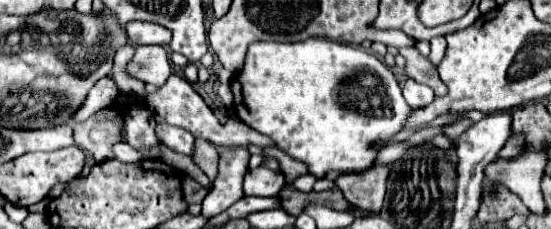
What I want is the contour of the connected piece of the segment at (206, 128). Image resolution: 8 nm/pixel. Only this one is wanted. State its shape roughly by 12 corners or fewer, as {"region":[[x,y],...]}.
{"region":[[184,77],[146,97],[158,119],[216,147],[272,145],[266,135],[218,117]]}

